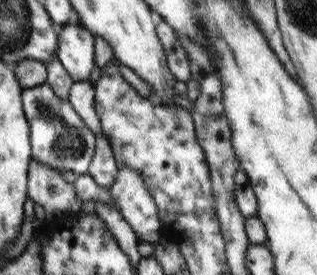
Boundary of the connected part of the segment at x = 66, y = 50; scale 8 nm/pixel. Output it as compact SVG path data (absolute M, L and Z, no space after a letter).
M75 21L62 26L61 34L58 37L56 59L67 70L74 82L90 81L91 71L96 67L94 56L94 37L87 28L83 28Z

